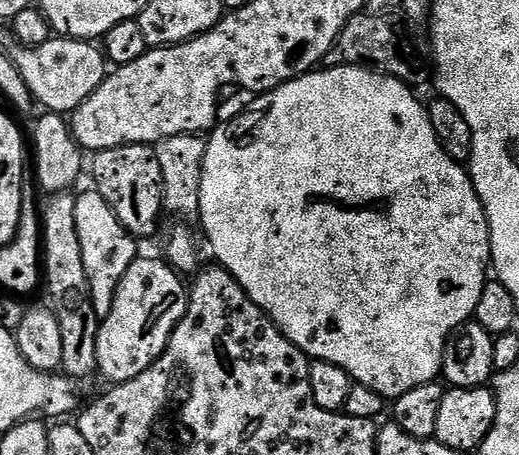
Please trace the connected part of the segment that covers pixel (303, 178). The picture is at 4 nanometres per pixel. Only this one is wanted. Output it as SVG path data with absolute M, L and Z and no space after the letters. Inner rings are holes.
M361 66L361 67L359 67L359 68L345 68L345 67L342 67L342 68L326 68L326 67L321 67L321 68L320 68L320 69L319 69L319 70L313 70L313 71L310 71L310 72L307 72L307 74L306 74L306 75L305 75L305 76L299 76L299 77L298 77L298 78L294 78L294 79L293 79L293 80L291 80L291 81L290 81L290 82L286 82L286 83L285 83L285 84L283 84L283 85L282 85L282 86L278 86L278 87L277 87L277 88L274 88L274 89L272 89L272 91L271 91L271 92L265 92L265 93L263 93L263 94L260 94L260 95L257 95L257 96L256 96L256 97L255 97L255 99L253 99L253 100L256 100L256 101L254 101L254 102L253 102L253 104L252 104L252 105L250 105L250 106L249 106L249 108L248 108L248 109L246 109L246 110L245 110L245 112L244 112L244 113L242 113L242 114L241 114L241 116L236 116L236 117L234 117L234 118L233 118L233 120L228 120L228 121L226 121L226 122L225 122L225 124L224 124L224 121L223 121L223 122L220 122L220 123L217 123L217 125L216 125L216 127L215 127L215 128L213 128L213 129L212 129L212 131L211 131L211 133L210 133L210 135L209 135L209 136L208 136L208 137L207 137L207 140L206 140L206 154L205 154L205 155L204 155L204 161L203 161L203 162L202 162L202 186L201 186L201 187L200 187L200 215L199 215L199 217L198 217L198 224L201 224L201 226L202 226L202 227L204 227L204 236L205 236L205 238L206 238L206 239L208 239L208 244L209 244L209 246L210 246L210 247L212 247L212 252L213 252L213 254L214 254L214 255L216 255L216 260L215 260L215 263L216 263L216 264L217 264L217 265L219 265L219 267L222 267L222 268L224 268L224 269L226 269L226 271L227 271L227 272L229 272L229 273L230 273L230 274L231 274L231 275L232 275L232 277L234 277L234 278L235 278L235 280L237 280L237 282L238 282L238 283L240 283L240 285L241 285L241 286L242 286L242 290L246 290L246 294L247 294L247 295L248 295L248 297L250 297L250 299L251 299L251 300L253 300L253 301L254 301L254 302L255 302L255 304L257 304L257 306L258 306L258 307L259 307L259 308L261 308L261 310L262 310L262 311L263 311L263 312L264 312L264 313L266 313L266 315L267 315L267 316L269 316L269 317L270 317L270 319L272 319L272 320L273 320L273 322L274 322L274 323L275 323L275 324L276 324L276 325L278 325L278 326L279 326L279 328L280 328L280 332L281 332L281 333L282 333L282 334L283 334L283 335L284 335L284 337L285 337L285 338L287 338L287 340L289 340L289 341L290 341L290 342L294 342L294 346L298 346L298 347L299 347L299 348L300 348L300 349L301 349L301 350L303 350L303 352L304 352L304 355L305 355L305 356L307 356L307 357L309 357L309 358L311 358L311 359L312 359L312 360L321 360L321 361L322 361L322 362L334 362L334 366L342 366L342 370L346 370L346 374L350 374L350 378L351 378L351 379L352 379L352 381L353 381L353 382L355 382L355 383L357 383L357 384L361 384L361 385L362 385L362 386L370 386L370 390L374 390L374 391L375 391L375 392L376 392L376 393L377 393L377 394L379 394L379 396L382 396L382 397L384 397L384 399L385 399L385 401L388 401L388 402L392 402L392 401L395 401L395 399L396 399L396 397L398 397L398 396L401 396L401 395L402 395L402 394L406 394L406 390L414 390L414 386L422 386L422 385L423 385L423 384L430 384L430 383L433 383L433 381L435 381L435 380L436 380L436 379L437 379L437 377L439 377L439 376L440 376L440 375L441 375L441 370L440 370L440 367L441 367L441 366L442 366L442 362L443 362L443 361L444 361L444 347L445 347L445 346L446 346L446 342L447 342L447 341L448 341L448 336L449 336L449 335L450 335L450 333L451 333L451 332L452 332L452 331L453 331L453 330L454 330L454 329L455 329L455 328L457 328L457 327L458 327L458 326L462 326L462 325L463 325L463 324L466 324L466 323L469 323L469 321L471 321L471 320L472 320L472 319L473 319L473 317L475 317L475 314L476 314L476 307L477 307L477 306L478 306L478 298L482 298L482 290L483 290L483 289L484 289L484 286L485 286L485 284L487 284L487 283L488 283L488 281L489 281L489 279L490 279L490 265L491 265L491 263L492 263L492 243L491 243L491 242L490 242L490 230L489 230L489 229L488 229L488 219L487 219L487 218L486 218L486 214L485 214L485 213L484 213L484 207L483 207L483 206L482 206L482 202L481 202L481 201L480 201L480 199L479 199L479 198L478 198L478 194L477 194L477 193L476 193L476 191L475 191L475 190L474 190L474 186L473 186L473 185L472 185L472 177L471 177L471 176L469 176L469 174L468 174L468 169L467 169L467 167L465 167L465 165L464 165L464 164L463 164L463 163L461 163L461 161L459 161L459 160L455 160L455 159L454 159L454 158L450 158L450 154L446 154L446 150L442 150L442 146L441 146L441 145L440 145L440 143L439 143L439 142L438 142L438 134L434 134L434 126L430 126L430 118L429 118L429 117L428 117L428 110L427 110L427 107L425 107L425 105L424 105L424 104L423 104L423 103L422 103L422 104L421 104L421 105L420 105L420 100L419 100L419 98L418 98L418 97L416 97L416 96L415 96L415 94L414 94L414 93L412 93L412 92L415 92L415 91L413 91L413 89L412 89L412 88L411 88L411 87L409 87L409 85L407 85L407 84L403 84L403 82L402 82L402 81L400 81L400 80L396 80L396 79L394 79L394 78L393 78L393 76L383 76L383 74L381 74L381 73L380 73L380 72L373 72L373 71L372 71L372 69L370 69L370 68L365 68L365 67L363 67L363 66Z

